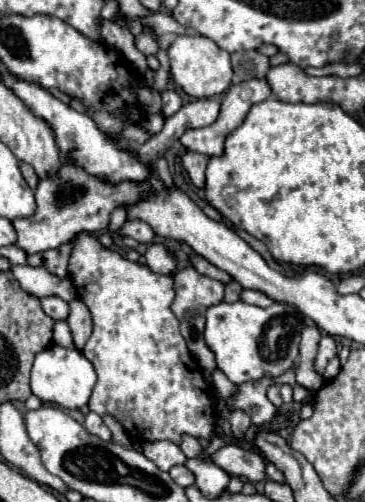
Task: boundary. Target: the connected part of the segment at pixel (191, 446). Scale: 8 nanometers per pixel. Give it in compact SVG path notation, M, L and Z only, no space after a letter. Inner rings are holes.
M184 434L182 436L182 442L180 442L180 448L186 454L186 458L204 458L202 456L202 446L198 444L198 440L194 436Z

